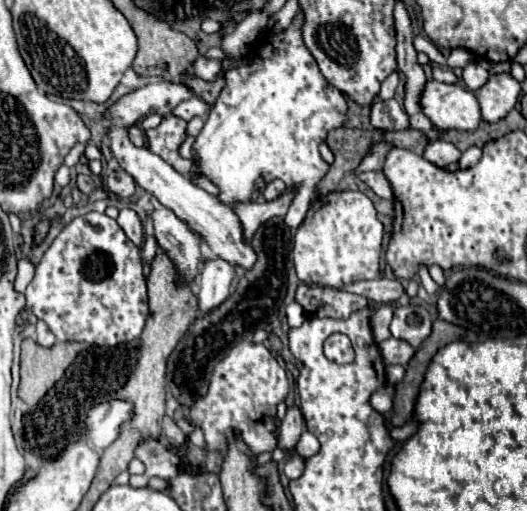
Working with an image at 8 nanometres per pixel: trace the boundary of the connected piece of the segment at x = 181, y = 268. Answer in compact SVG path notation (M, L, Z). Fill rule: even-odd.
M154 196L150 202L154 206L152 212L152 226L154 226L154 238L158 248L168 254L174 268L174 280L176 284L194 286L198 270L204 262L202 250L200 250L200 236L190 230L186 222L182 222L172 210L162 206Z

